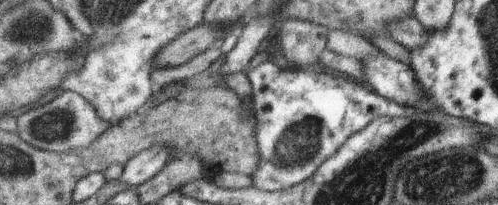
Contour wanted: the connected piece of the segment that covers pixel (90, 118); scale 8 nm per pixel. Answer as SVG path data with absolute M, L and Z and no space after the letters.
M65 91L47 104L18 117L18 133L33 146L43 150L66 153L90 148L112 124L100 117L96 106L85 95Z

